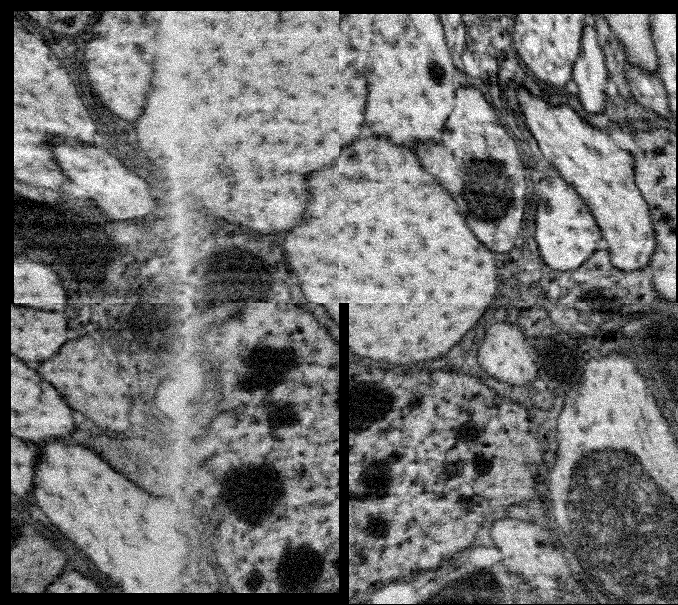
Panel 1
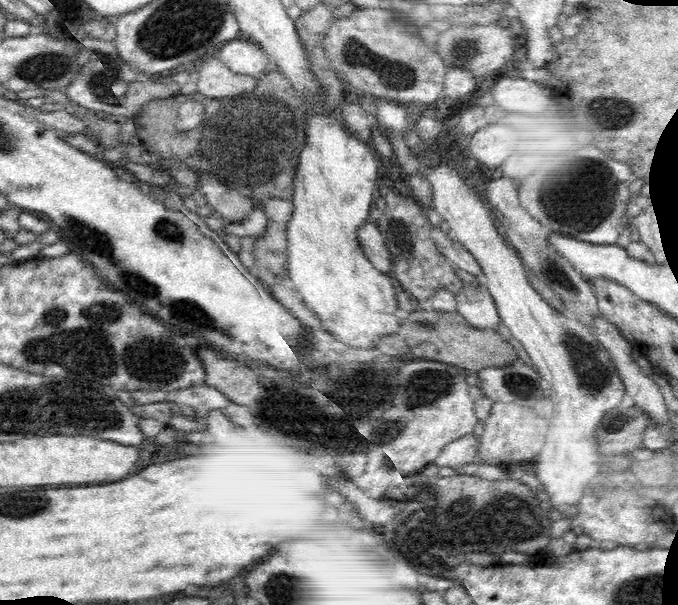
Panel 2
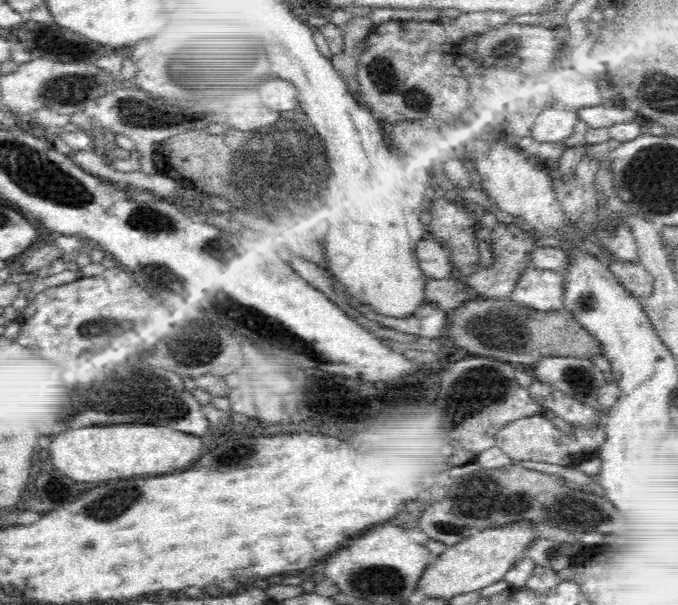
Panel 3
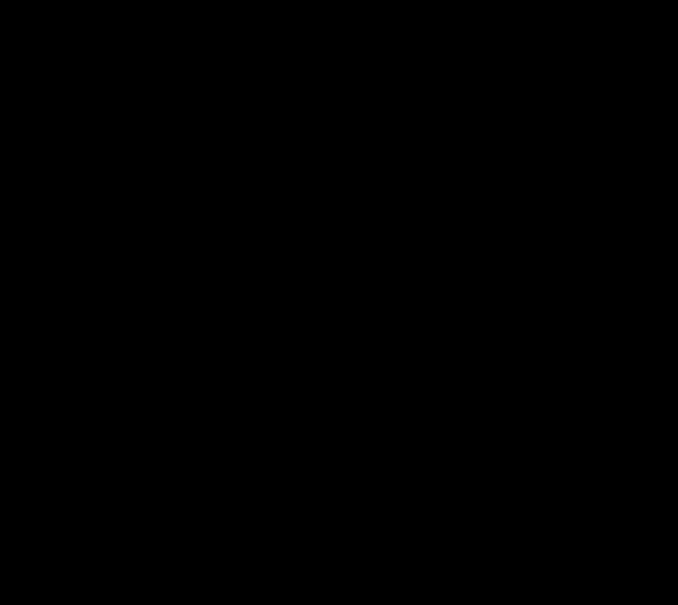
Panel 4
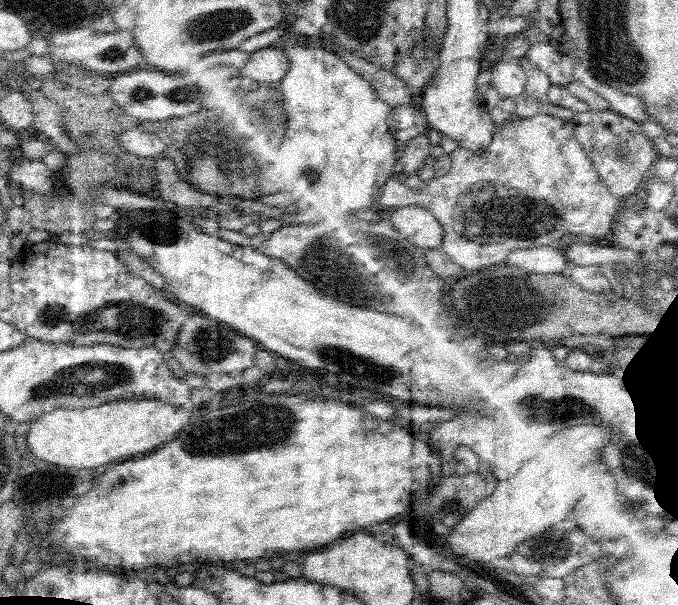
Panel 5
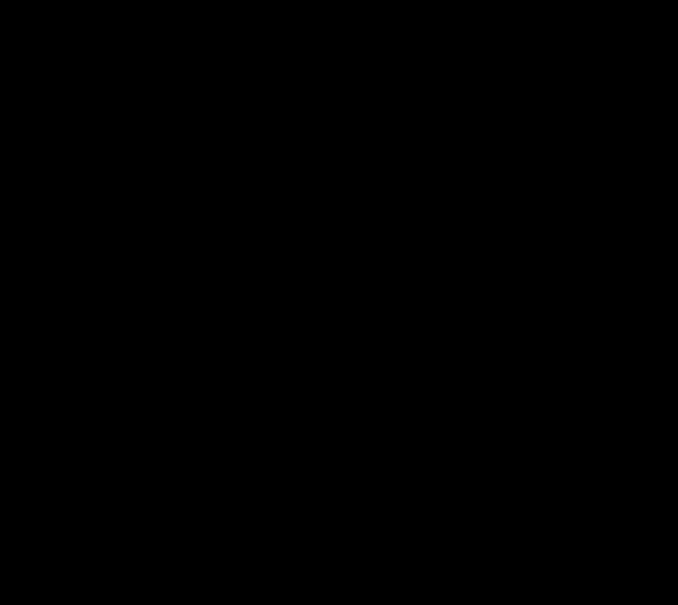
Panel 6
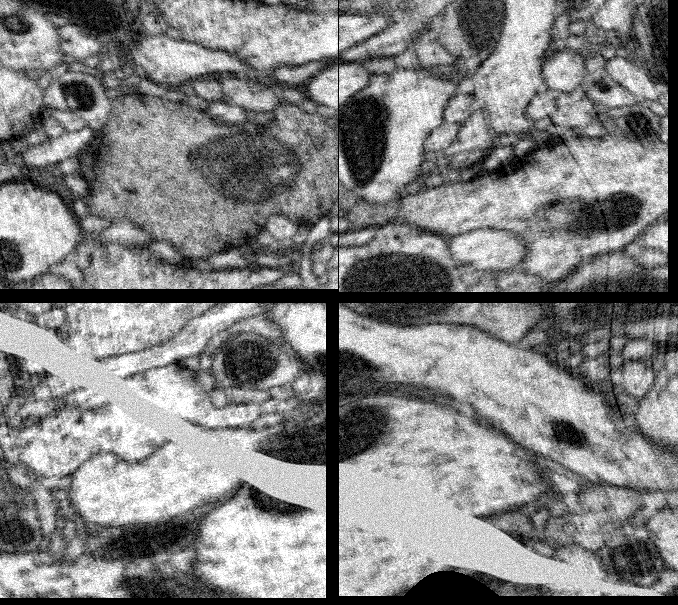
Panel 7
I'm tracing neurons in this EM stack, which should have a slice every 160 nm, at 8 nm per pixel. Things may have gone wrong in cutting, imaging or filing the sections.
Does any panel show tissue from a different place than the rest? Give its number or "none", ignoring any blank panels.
1

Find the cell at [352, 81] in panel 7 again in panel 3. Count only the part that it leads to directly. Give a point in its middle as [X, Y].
[279, 96]

